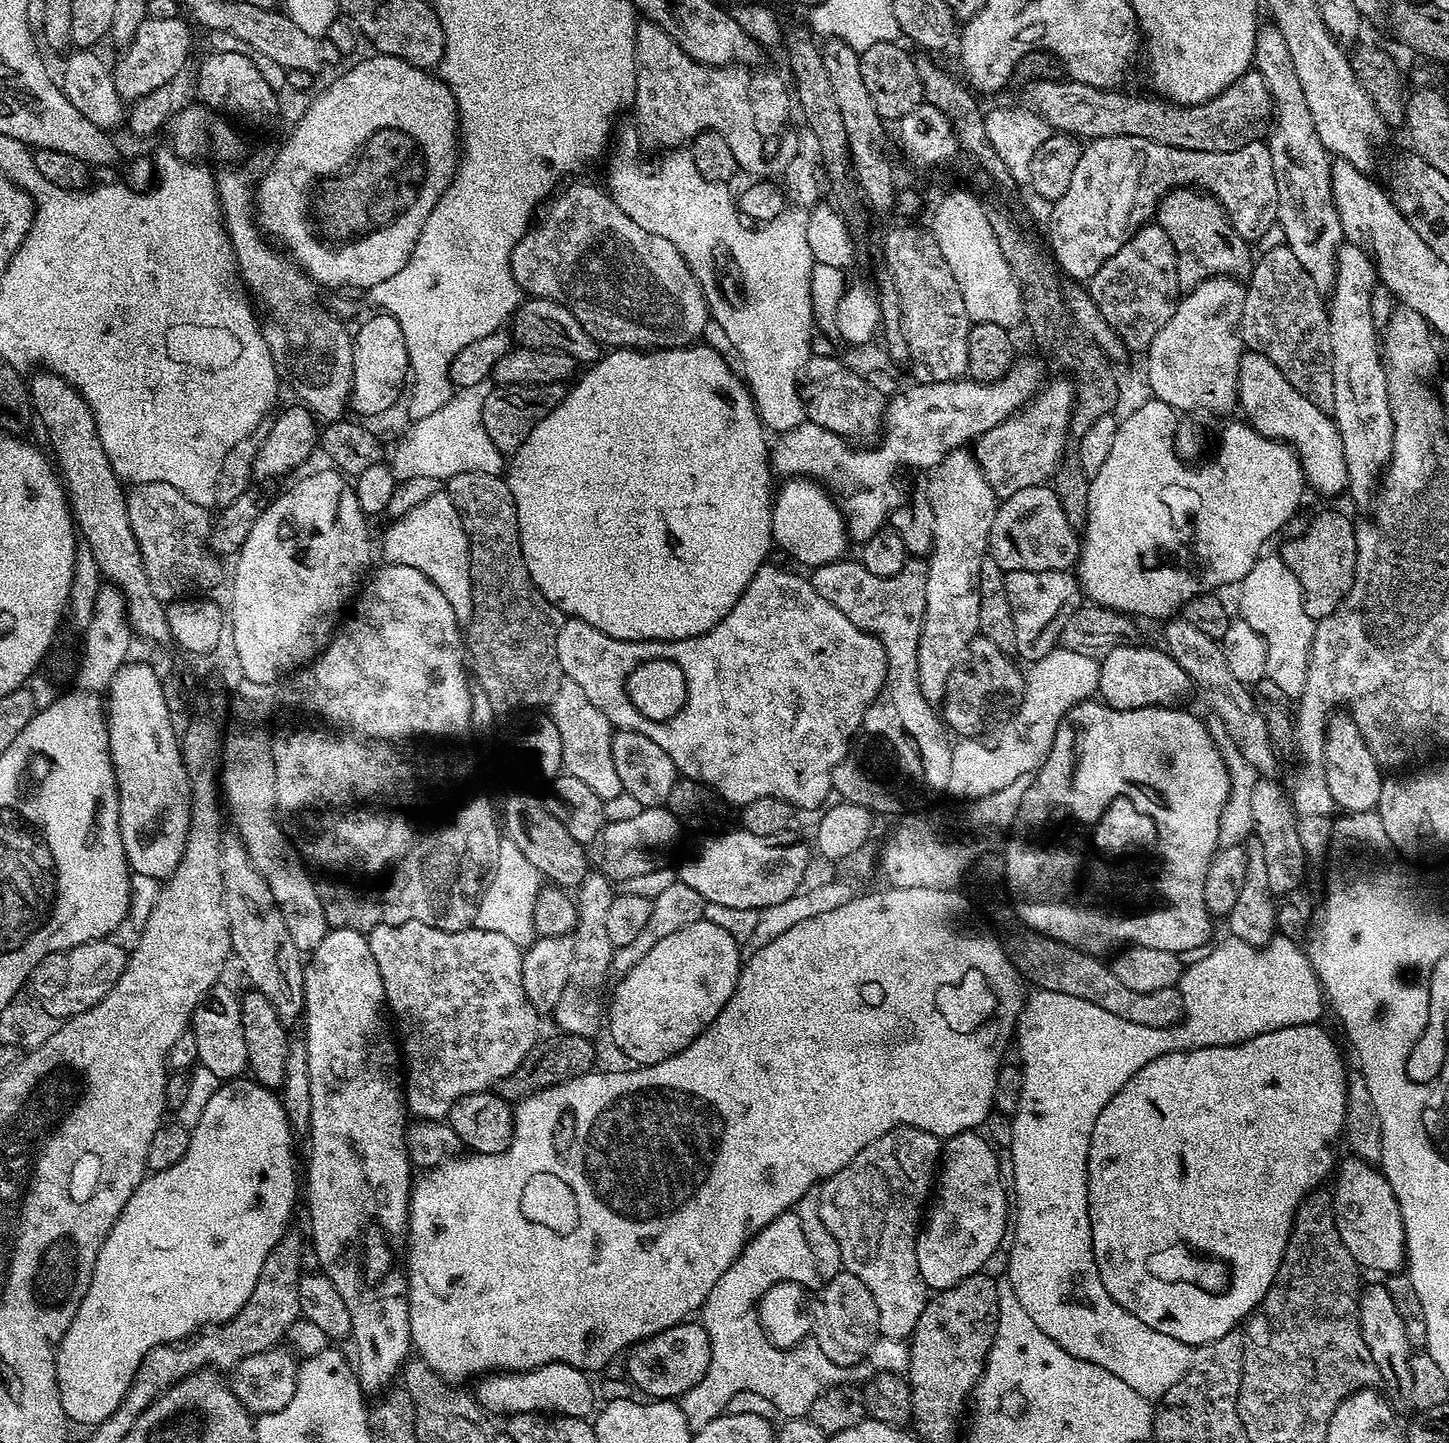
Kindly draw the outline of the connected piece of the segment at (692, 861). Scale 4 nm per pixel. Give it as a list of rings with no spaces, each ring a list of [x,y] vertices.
[[[743,830],[736,832],[724,832],[721,836],[712,836],[684,865],[679,865],[679,883],[686,886],[694,886],[698,894],[709,904],[718,906],[734,906],[735,908],[769,908],[778,906],[778,902],[786,902],[795,892],[801,891],[805,883],[804,875],[808,872],[808,863],[814,857],[813,849],[796,833],[796,830],[789,830],[782,834],[750,834]]]

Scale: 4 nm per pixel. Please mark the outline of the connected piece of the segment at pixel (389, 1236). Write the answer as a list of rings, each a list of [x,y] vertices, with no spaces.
[[[332,928],[332,929],[329,929],[329,931],[328,931],[328,933],[327,933],[327,934],[326,934],[326,935],[324,935],[324,936],[323,936],[323,940],[322,940],[322,942],[320,942],[320,943],[319,943],[319,945],[318,945],[318,946],[317,946],[317,947],[316,947],[316,948],[313,948],[313,949],[312,949],[312,951],[311,951],[311,953],[310,953],[310,959],[312,959],[312,961],[310,961],[310,960],[308,960],[308,961],[307,961],[307,964],[306,964],[306,967],[305,967],[305,969],[304,969],[304,1008],[303,1008],[303,1013],[302,1013],[302,1016],[303,1016],[303,1019],[304,1019],[304,1020],[306,1020],[306,1019],[308,1019],[308,1025],[306,1025],[306,1026],[305,1026],[305,1028],[304,1028],[304,1033],[302,1033],[302,1036],[303,1036],[303,1039],[304,1039],[304,1040],[305,1040],[305,1041],[306,1041],[306,1043],[307,1043],[307,1048],[308,1048],[308,1054],[309,1054],[309,1078],[310,1078],[310,1099],[311,1099],[311,1107],[310,1107],[310,1122],[309,1122],[309,1128],[308,1128],[308,1130],[307,1130],[307,1133],[306,1133],[306,1136],[307,1136],[307,1139],[308,1139],[308,1138],[310,1138],[310,1139],[312,1139],[312,1149],[310,1149],[310,1150],[309,1150],[309,1152],[308,1152],[308,1224],[309,1224],[309,1226],[310,1226],[310,1227],[312,1227],[312,1248],[313,1248],[313,1250],[314,1250],[314,1251],[316,1251],[316,1256],[317,1256],[317,1258],[318,1258],[318,1259],[320,1259],[320,1264],[318,1264],[318,1268],[319,1268],[319,1271],[321,1271],[321,1272],[323,1272],[323,1273],[324,1273],[324,1275],[325,1275],[325,1276],[328,1276],[328,1277],[329,1277],[329,1278],[330,1278],[330,1282],[334,1282],[334,1290],[338,1290],[338,1294],[342,1294],[342,1302],[346,1302],[346,1310],[347,1310],[347,1311],[348,1311],[348,1313],[349,1313],[349,1314],[350,1314],[350,1322],[351,1322],[351,1323],[352,1323],[352,1334],[351,1334],[351,1337],[350,1337],[350,1340],[351,1340],[351,1343],[352,1343],[352,1342],[354,1342],[354,1343],[356,1343],[356,1360],[355,1360],[355,1356],[354,1356],[354,1371],[355,1371],[355,1373],[356,1373],[356,1379],[357,1379],[357,1380],[359,1380],[359,1382],[360,1382],[360,1386],[361,1386],[361,1389],[363,1389],[363,1391],[364,1391],[364,1392],[365,1392],[365,1393],[368,1393],[368,1394],[371,1394],[371,1392],[376,1392],[376,1391],[377,1391],[377,1392],[376,1392],[376,1393],[379,1393],[379,1392],[380,1392],[380,1391],[381,1391],[381,1390],[384,1390],[384,1389],[387,1389],[387,1388],[388,1388],[388,1387],[389,1387],[389,1385],[391,1385],[391,1384],[392,1384],[392,1383],[393,1383],[393,1381],[395,1381],[395,1380],[392,1380],[392,1379],[394,1379],[394,1378],[395,1378],[395,1376],[396,1376],[396,1379],[397,1379],[397,1377],[399,1377],[399,1376],[400,1376],[400,1375],[401,1375],[401,1372],[402,1372],[402,1369],[403,1369],[403,1367],[404,1367],[404,1365],[405,1365],[405,1363],[406,1363],[406,1361],[407,1361],[407,1360],[408,1360],[408,1359],[409,1359],[409,1356],[410,1356],[410,1353],[411,1353],[411,1352],[412,1352],[412,1351],[413,1351],[413,1346],[412,1346],[412,1331],[411,1331],[411,1330],[410,1330],[410,1310],[409,1310],[409,1309],[408,1309],[408,1278],[407,1278],[407,1275],[406,1275],[406,1268],[405,1268],[405,1265],[404,1265],[404,1264],[403,1264],[403,1263],[401,1263],[401,1261],[400,1261],[400,1264],[399,1264],[399,1262],[398,1262],[398,1261],[396,1261],[396,1239],[398,1239],[398,1238],[399,1238],[399,1236],[400,1236],[400,1239],[401,1239],[401,1237],[403,1237],[403,1236],[404,1236],[404,1235],[405,1235],[405,1233],[407,1233],[407,1230],[408,1230],[408,1202],[409,1202],[409,1199],[410,1199],[410,1197],[411,1197],[411,1194],[412,1194],[412,1185],[413,1185],[413,1183],[414,1183],[414,1165],[413,1165],[413,1163],[412,1163],[412,1161],[411,1161],[411,1160],[409,1160],[409,1159],[408,1159],[408,1142],[407,1142],[407,1139],[406,1139],[406,1119],[405,1119],[405,1120],[404,1120],[404,1116],[405,1116],[405,1117],[406,1117],[406,1092],[405,1092],[405,1089],[404,1089],[404,1088],[403,1088],[403,1087],[402,1087],[402,1068],[401,1068],[401,1064],[402,1064],[402,1052],[401,1052],[401,1049],[400,1049],[400,1048],[399,1048],[399,1047],[398,1047],[398,1044],[397,1044],[397,1041],[396,1041],[396,1040],[395,1040],[395,1039],[394,1039],[394,1036],[393,1036],[393,1040],[394,1040],[394,1041],[392,1041],[392,1036],[391,1036],[391,1034],[390,1034],[390,1033],[388,1033],[388,1024],[389,1024],[389,1021],[388,1021],[388,1020],[387,1020],[387,1019],[386,1019],[386,1001],[385,1001],[385,998],[384,998],[384,987],[383,987],[383,986],[382,986],[382,974],[378,974],[378,962],[374,962],[374,953],[373,953],[373,952],[371,952],[371,950],[370,950],[370,946],[369,946],[369,942],[368,942],[368,938],[367,938],[367,935],[366,935],[366,934],[365,934],[365,933],[364,933],[364,932],[363,932],[363,931],[362,931],[362,930],[361,930],[361,929],[357,929],[357,928]]]

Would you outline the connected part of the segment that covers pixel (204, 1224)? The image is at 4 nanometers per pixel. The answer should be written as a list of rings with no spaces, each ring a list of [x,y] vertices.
[[[237,1078],[221,1083],[220,1089],[206,1102],[206,1110],[202,1110],[202,1118],[190,1129],[186,1154],[174,1166],[161,1172],[148,1172],[140,1185],[130,1194],[126,1206],[122,1206],[122,1214],[114,1222],[94,1266],[94,1274],[82,1302],[78,1306],[76,1316],[70,1322],[66,1334],[62,1338],[59,1350],[56,1351],[56,1381],[62,1398],[62,1410],[67,1414],[73,1425],[88,1424],[95,1426],[109,1418],[117,1410],[127,1391],[135,1372],[148,1350],[159,1344],[174,1344],[195,1336],[209,1326],[224,1324],[234,1318],[247,1304],[254,1294],[255,1284],[259,1280],[266,1256],[279,1240],[289,1231],[288,1223],[292,1220],[292,1211],[296,1208],[296,1152],[292,1149],[294,1131],[287,1120],[281,1097],[271,1088],[264,1088],[251,1078]]]

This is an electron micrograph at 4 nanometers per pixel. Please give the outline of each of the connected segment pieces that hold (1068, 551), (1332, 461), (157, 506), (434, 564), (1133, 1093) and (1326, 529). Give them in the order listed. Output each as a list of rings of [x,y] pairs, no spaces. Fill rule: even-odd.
[[[1039,484],[1038,486],[1026,486],[1026,490],[1018,490],[999,501],[988,535],[988,552],[990,559],[998,562],[998,566],[1004,573],[1018,570],[1066,572],[1077,567],[1081,543],[1077,529],[1072,528],[1070,522],[1066,522],[1066,514],[1062,514],[1062,506],[1052,493],[1051,487]]]
[[[1241,351],[1236,399],[1239,407],[1244,407],[1247,423],[1254,431],[1279,440],[1295,451],[1309,489],[1317,488],[1324,496],[1336,496],[1347,489],[1346,454],[1342,454],[1342,438],[1336,421],[1299,393],[1262,353]]]
[[[162,482],[135,485],[127,493],[127,498],[130,530],[134,530],[146,578],[150,578],[150,590],[154,590],[154,598],[161,602],[181,601],[193,594],[208,594],[206,592],[211,588],[219,586],[222,560],[221,557],[213,556],[210,551],[213,517],[208,516],[209,509],[205,505],[190,502],[190,498],[174,490],[174,486]]]
[[[439,490],[432,497],[414,506],[402,517],[393,519],[384,532],[384,560],[390,564],[414,566],[414,570],[422,570],[442,594],[446,594],[446,602],[454,610],[457,620],[467,622],[472,619],[472,579],[470,578],[470,562],[468,561],[468,539],[460,521],[454,502],[448,497],[447,491]]]
[[[1319,1023],[1295,1024],[1294,1026],[1286,1026],[1278,1030],[1263,1032],[1254,1038],[1242,1041],[1241,1044],[1216,1044],[1213,1048],[1189,1048],[1186,1052],[1162,1054],[1158,1058],[1154,1058],[1154,1062],[1146,1062],[1146,1066],[1142,1066],[1142,1070],[1138,1070],[1138,1074],[1134,1074],[1130,1078],[1130,1082],[1126,1082],[1126,1086],[1122,1086],[1122,1090],[1118,1090],[1118,1094],[1114,1094],[1114,1098],[1110,1098],[1110,1102],[1106,1102],[1106,1106],[1102,1106],[1102,1114],[1098,1114],[1098,1118],[1094,1122],[1094,1130],[1090,1134],[1090,1150],[1088,1151],[1088,1217],[1090,1218],[1090,1226],[1092,1227],[1092,1249],[1094,1250],[1094,1258],[1098,1266],[1098,1274],[1102,1278],[1102,1286],[1106,1286],[1106,1294],[1110,1294],[1110,1298],[1114,1298],[1114,1302],[1118,1302],[1118,1306],[1122,1306],[1127,1312],[1134,1314],[1134,1318],[1146,1322],[1146,1326],[1150,1326],[1162,1334],[1170,1334],[1170,1338],[1178,1338],[1178,1342],[1186,1342],[1193,1346],[1205,1344],[1206,1342],[1214,1342],[1214,1338],[1222,1338],[1222,1334],[1233,1331],[1239,1325],[1236,1323],[1240,1319],[1243,1321],[1245,1318],[1251,1317],[1252,1313],[1256,1310],[1256,1305],[1260,1303],[1260,1299],[1270,1290],[1270,1286],[1274,1282],[1276,1271],[1280,1268],[1284,1251],[1288,1245],[1288,1235],[1292,1232],[1292,1219],[1296,1217],[1296,1209],[1300,1207],[1300,1203],[1304,1201],[1305,1196],[1309,1192],[1321,1187],[1320,1180],[1326,1179],[1328,1175],[1329,1179],[1333,1175],[1334,1169],[1338,1164],[1336,1143],[1339,1140],[1341,1143],[1342,1133],[1344,1131],[1346,1090],[1348,1089],[1349,1073],[1347,1071],[1344,1072],[1344,1060],[1340,1057],[1339,1046],[1332,1041],[1331,1034],[1326,1029],[1320,1027],[1321,1025]],[[1216,1200],[1232,1200],[1232,1208],[1224,1208],[1224,1216],[1220,1216],[1220,1212],[1216,1212],[1216,1224],[1240,1224],[1240,1228],[1236,1228],[1236,1244],[1212,1244],[1212,1240],[1208,1240],[1208,1232],[1204,1232],[1204,1228],[1200,1228],[1200,1232],[1196,1232],[1196,1224],[1204,1224],[1204,1216],[1208,1216],[1208,1220],[1212,1220],[1212,1212],[1204,1212],[1204,1208],[1208,1208],[1208,1204],[1212,1204],[1212,1208],[1216,1208]],[[1244,1224],[1252,1224],[1252,1232],[1256,1232],[1256,1236],[1248,1236],[1248,1244],[1244,1244]],[[1186,1238],[1196,1240],[1196,1244],[1206,1246],[1210,1250],[1218,1250],[1222,1254],[1230,1254],[1234,1257],[1238,1266],[1238,1279],[1232,1283],[1232,1288],[1226,1295],[1208,1296],[1204,1292],[1200,1292],[1200,1288],[1192,1288],[1192,1284],[1168,1284],[1166,1270],[1168,1269],[1169,1261],[1164,1255],[1175,1250]]]
[[[1320,512],[1308,524],[1301,536],[1288,540],[1278,549],[1280,559],[1294,570],[1304,595],[1304,609],[1308,620],[1315,622],[1326,618],[1346,598],[1354,582],[1356,565],[1356,529],[1353,522],[1340,512]]]

